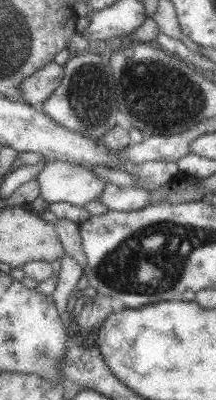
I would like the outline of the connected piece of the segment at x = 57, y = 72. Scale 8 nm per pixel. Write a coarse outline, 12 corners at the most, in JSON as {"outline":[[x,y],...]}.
{"outline":[[50,61],[22,78],[20,100],[40,109],[63,76]]}

